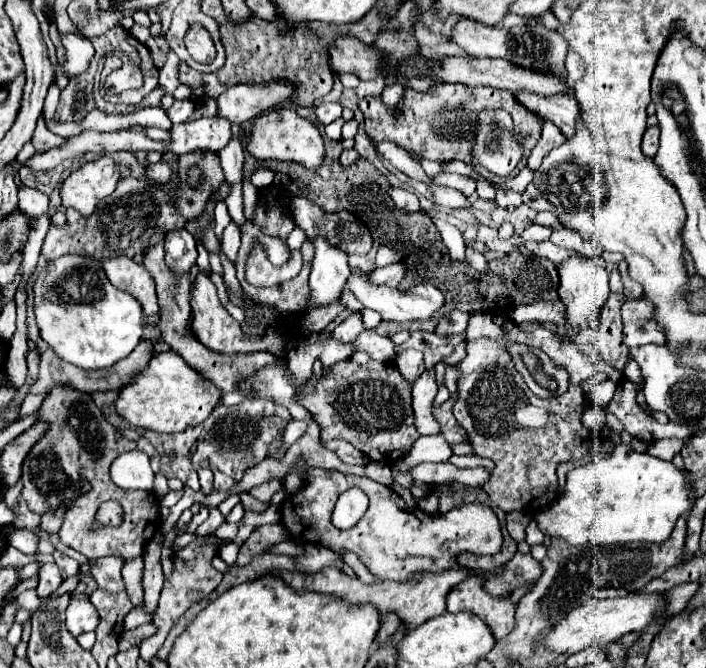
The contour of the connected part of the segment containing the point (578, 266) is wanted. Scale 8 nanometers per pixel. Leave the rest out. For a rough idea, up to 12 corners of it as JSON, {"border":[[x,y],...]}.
{"border":[[569,256],[559,298],[573,328],[595,324],[609,274],[595,258]]}

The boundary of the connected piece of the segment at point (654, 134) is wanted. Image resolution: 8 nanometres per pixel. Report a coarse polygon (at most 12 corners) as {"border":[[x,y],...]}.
{"border":[[657,126],[645,130],[641,148],[647,156],[657,154]]}

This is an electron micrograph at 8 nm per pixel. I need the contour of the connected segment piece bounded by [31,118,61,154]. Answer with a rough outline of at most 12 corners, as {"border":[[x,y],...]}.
{"border":[[43,118],[33,134],[35,152],[61,146],[61,136],[49,132]]}

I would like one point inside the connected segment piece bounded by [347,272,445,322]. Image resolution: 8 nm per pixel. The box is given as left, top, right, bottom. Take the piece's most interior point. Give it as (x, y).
(422, 301)

